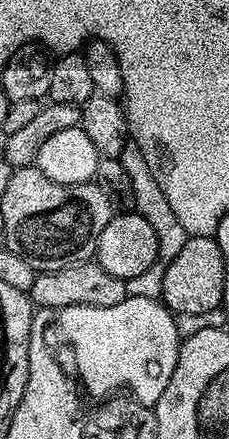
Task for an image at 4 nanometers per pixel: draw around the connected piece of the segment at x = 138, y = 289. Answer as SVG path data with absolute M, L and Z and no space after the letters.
M129 140L118 160L121 162L132 183L134 209L142 214L142 217L153 226L153 230L157 233L159 256L162 260L149 267L144 273L127 280L127 293L130 296L145 297L150 300L160 299L163 292L164 270L166 268L165 262L175 258L178 251L185 246L185 242L188 238L187 231L181 222L178 221L177 214L170 209L169 202L166 201L161 186L158 185L157 180L153 177L153 172L149 169L149 166L146 165L145 158L142 157L137 146Z

